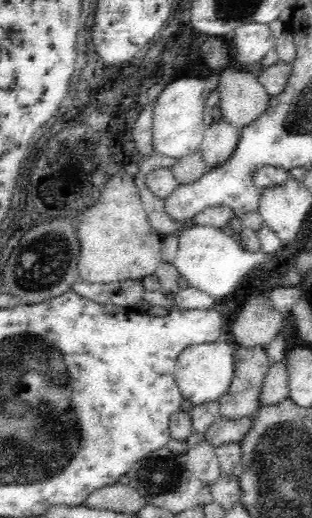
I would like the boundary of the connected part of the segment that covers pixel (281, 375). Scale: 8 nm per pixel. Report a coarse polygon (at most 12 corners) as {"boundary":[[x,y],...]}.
{"boundary":[[272,362],[264,376],[260,407],[289,397],[287,367]]}

